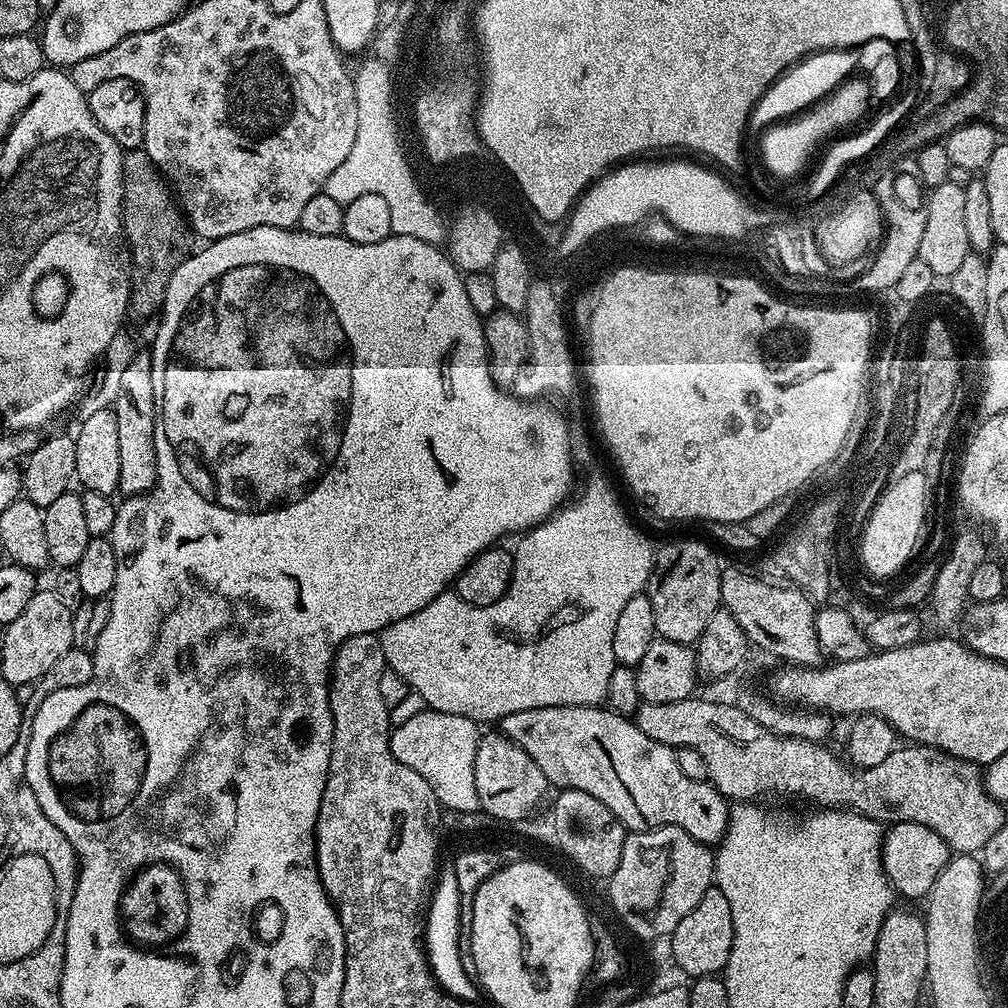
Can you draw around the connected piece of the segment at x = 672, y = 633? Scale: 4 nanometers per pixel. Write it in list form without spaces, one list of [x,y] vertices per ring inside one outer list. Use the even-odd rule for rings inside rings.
[[[672,540],[661,552],[659,549],[655,553],[652,579],[648,581],[646,595],[659,639],[695,645],[702,630],[706,630],[706,622],[710,622],[721,608],[722,563],[711,548],[713,545],[708,544],[700,540]]]

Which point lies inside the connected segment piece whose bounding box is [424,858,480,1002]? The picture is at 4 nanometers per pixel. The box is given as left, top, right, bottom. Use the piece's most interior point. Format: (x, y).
(441, 932)

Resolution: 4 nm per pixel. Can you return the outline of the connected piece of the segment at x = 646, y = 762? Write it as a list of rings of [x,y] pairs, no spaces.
[[[542,706],[538,710],[518,710],[518,714],[510,714],[505,720],[499,721],[498,728],[505,736],[511,738],[514,743],[522,746],[522,750],[526,750],[526,754],[530,754],[530,758],[534,758],[534,762],[538,762],[542,774],[546,774],[549,785],[555,786],[560,790],[573,788],[574,790],[590,794],[593,798],[598,798],[602,805],[609,807],[628,832],[645,832],[648,828],[678,826],[682,830],[686,830],[686,834],[690,834],[690,838],[694,838],[698,842],[709,846],[719,845],[726,834],[730,811],[729,801],[708,780],[686,778],[686,774],[682,774],[682,770],[678,766],[676,749],[662,742],[654,742],[654,738],[650,738],[647,734],[642,734],[642,730],[636,725],[635,719],[622,716],[619,712],[611,711],[604,706],[593,706],[591,708],[586,706]]]

